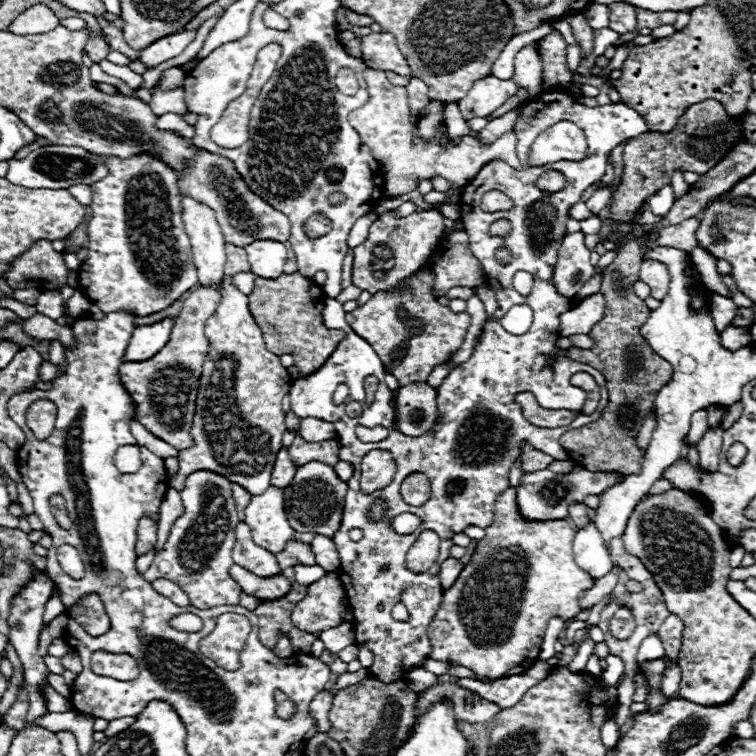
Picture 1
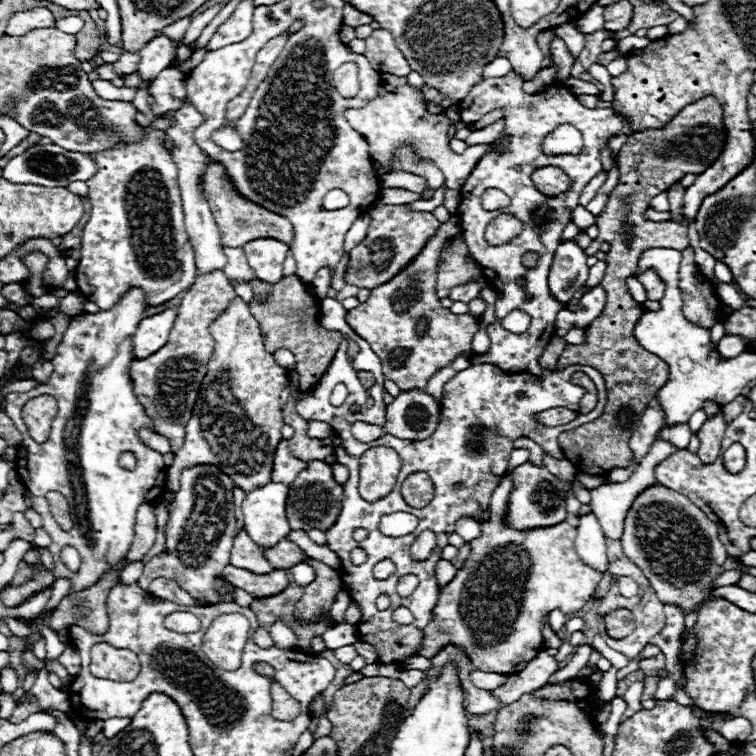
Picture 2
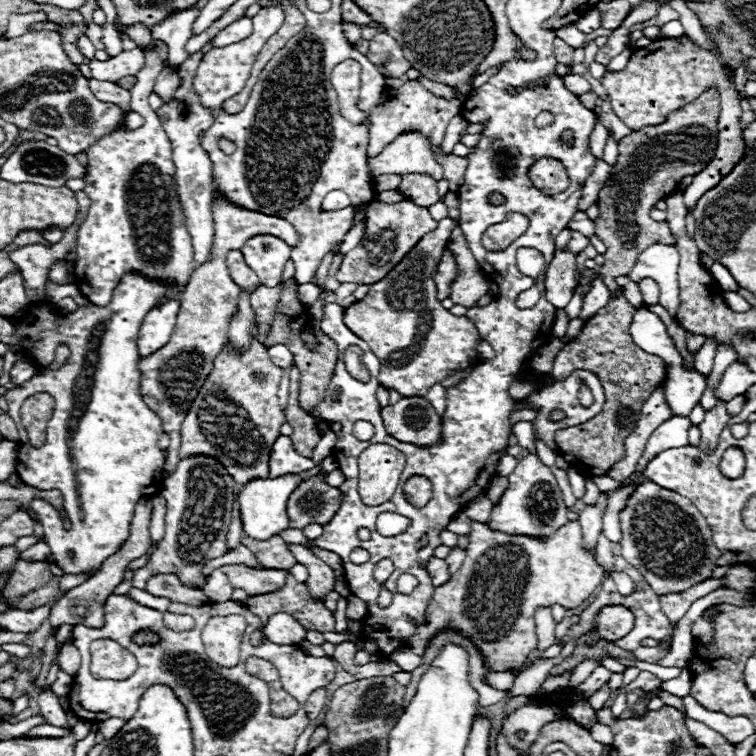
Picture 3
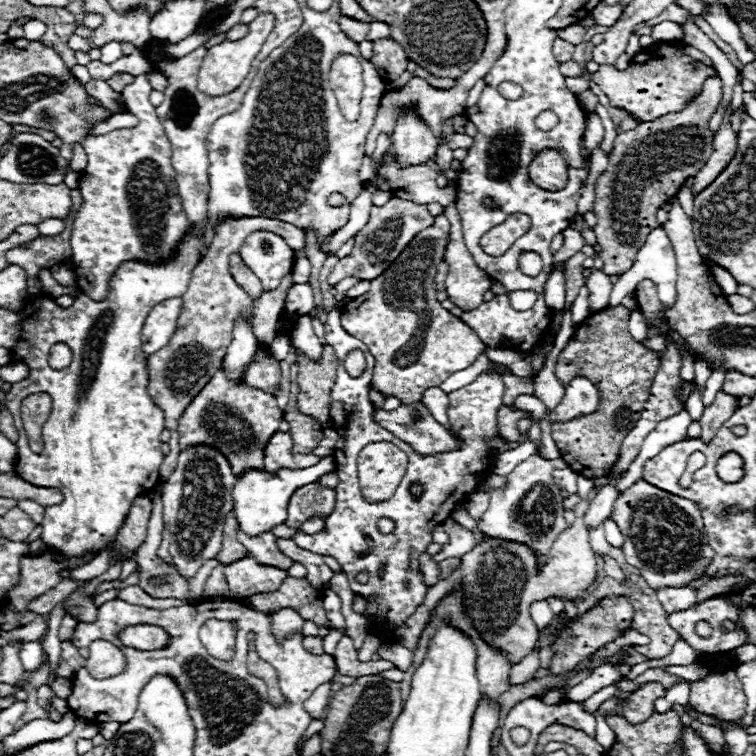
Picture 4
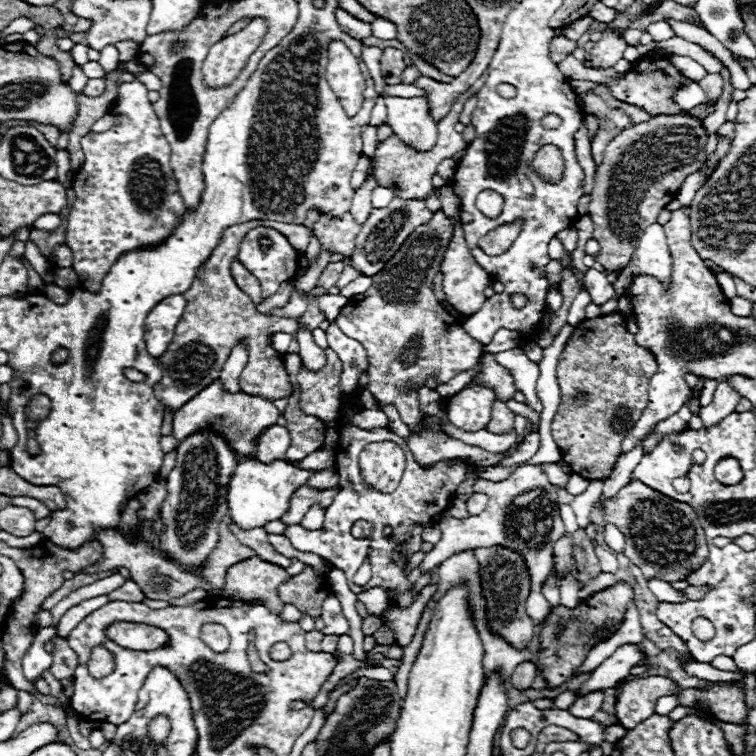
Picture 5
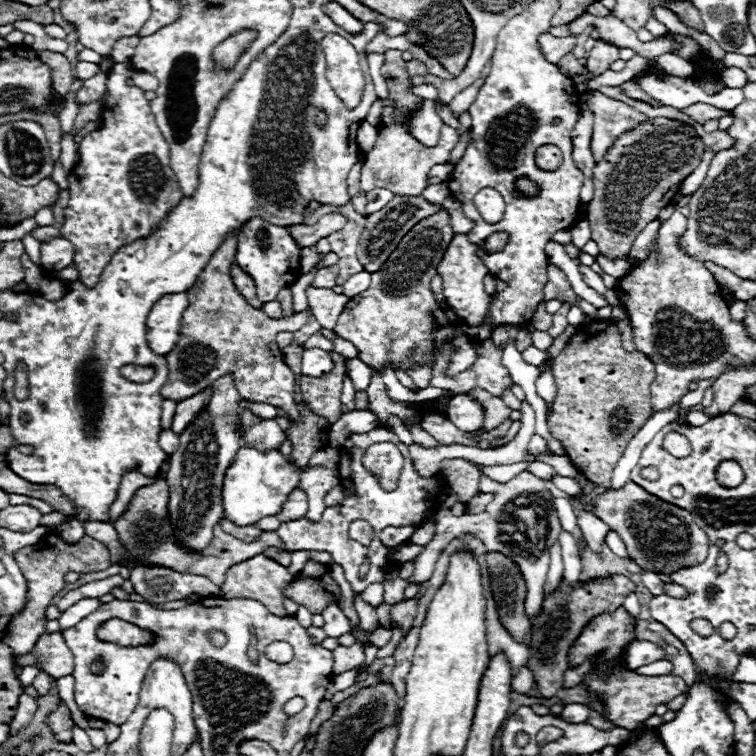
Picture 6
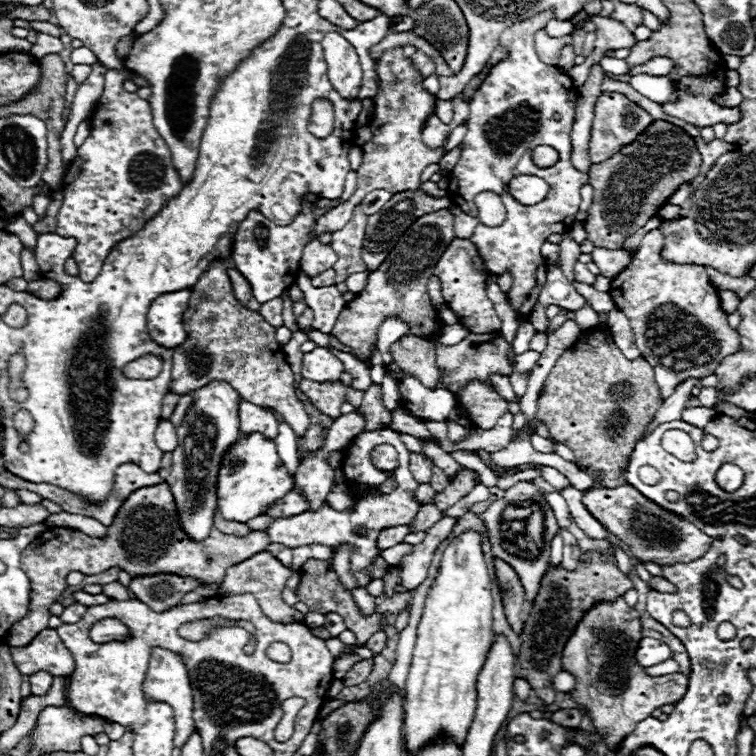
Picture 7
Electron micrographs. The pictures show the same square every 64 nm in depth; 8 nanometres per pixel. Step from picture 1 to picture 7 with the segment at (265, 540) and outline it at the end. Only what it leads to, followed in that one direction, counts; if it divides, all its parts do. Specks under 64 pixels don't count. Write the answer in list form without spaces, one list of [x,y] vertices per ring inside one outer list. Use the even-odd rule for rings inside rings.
[[[260,434],[242,436],[224,456],[218,476],[218,512],[226,520],[242,524],[264,514],[270,504],[284,498],[294,488],[294,478],[280,460],[276,444]]]

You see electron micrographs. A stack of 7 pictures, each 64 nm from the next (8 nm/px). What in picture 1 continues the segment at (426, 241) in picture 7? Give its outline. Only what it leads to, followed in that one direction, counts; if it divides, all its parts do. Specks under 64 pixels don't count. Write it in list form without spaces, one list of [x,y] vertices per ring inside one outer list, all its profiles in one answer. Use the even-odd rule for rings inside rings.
[[[426,268],[410,280],[412,294],[376,294],[362,308],[356,308],[346,316],[352,330],[372,344],[382,364],[398,378],[400,386],[426,380],[436,364],[444,364],[446,358],[464,342],[472,320],[468,312],[452,312],[448,306],[442,306],[430,294],[432,282],[434,272],[432,268]]]

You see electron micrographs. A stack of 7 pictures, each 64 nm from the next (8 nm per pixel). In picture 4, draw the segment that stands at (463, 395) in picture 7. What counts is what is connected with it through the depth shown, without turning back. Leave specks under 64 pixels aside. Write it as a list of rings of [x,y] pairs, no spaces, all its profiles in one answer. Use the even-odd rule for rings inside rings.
[[[504,406],[500,408],[500,434],[502,438],[506,438],[508,442],[518,440],[518,420],[528,418],[528,416],[520,416],[518,412],[514,412],[512,408]]]

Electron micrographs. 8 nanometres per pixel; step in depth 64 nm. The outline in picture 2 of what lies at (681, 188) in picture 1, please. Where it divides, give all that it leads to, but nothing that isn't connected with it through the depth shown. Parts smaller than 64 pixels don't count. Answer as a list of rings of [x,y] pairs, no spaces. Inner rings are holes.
[[[674,182],[670,188],[668,188],[668,198],[670,198],[670,214],[672,216],[680,216],[680,204],[682,204],[682,196],[684,196],[686,188],[678,182]]]

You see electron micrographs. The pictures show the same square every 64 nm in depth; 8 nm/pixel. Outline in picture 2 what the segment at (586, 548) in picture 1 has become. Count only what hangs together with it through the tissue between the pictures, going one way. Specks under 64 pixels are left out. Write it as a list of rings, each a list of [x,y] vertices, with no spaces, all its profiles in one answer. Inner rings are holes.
[[[586,514],[578,520],[578,536],[576,536],[576,552],[584,564],[598,572],[608,570],[606,556],[606,540],[600,530],[600,524],[594,514]]]

